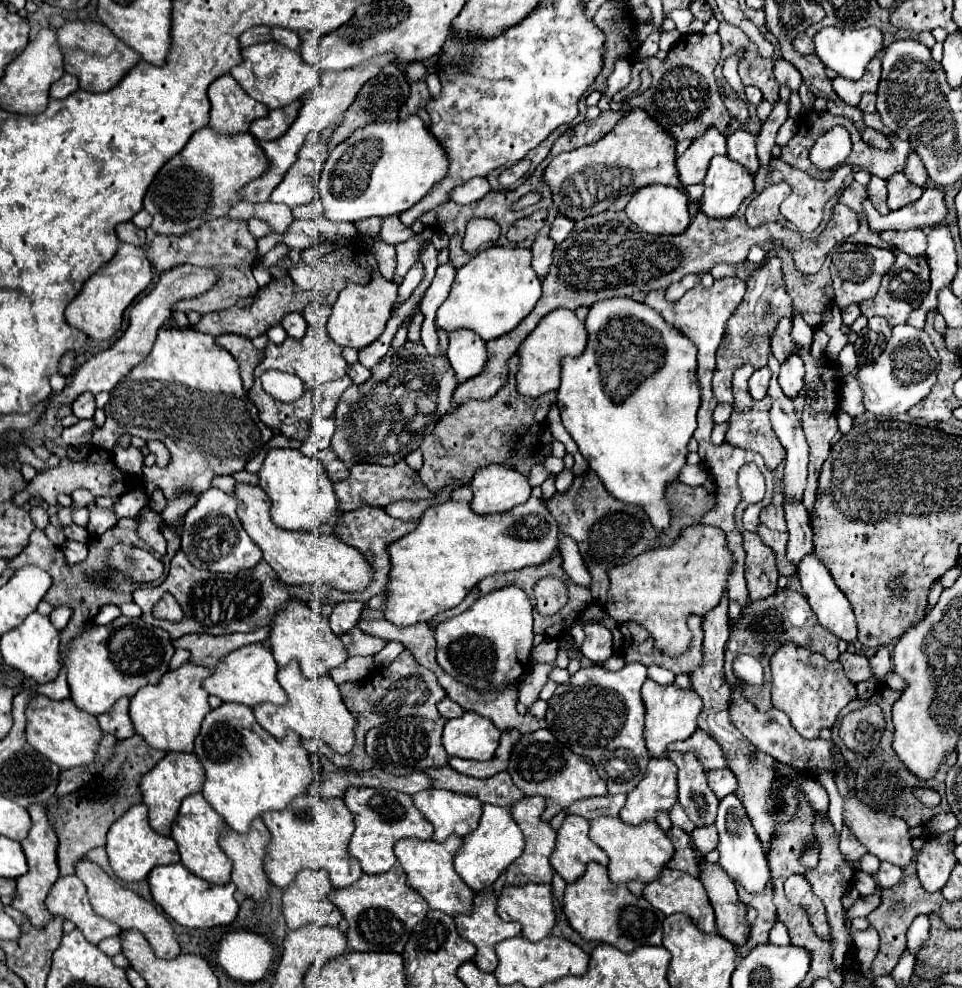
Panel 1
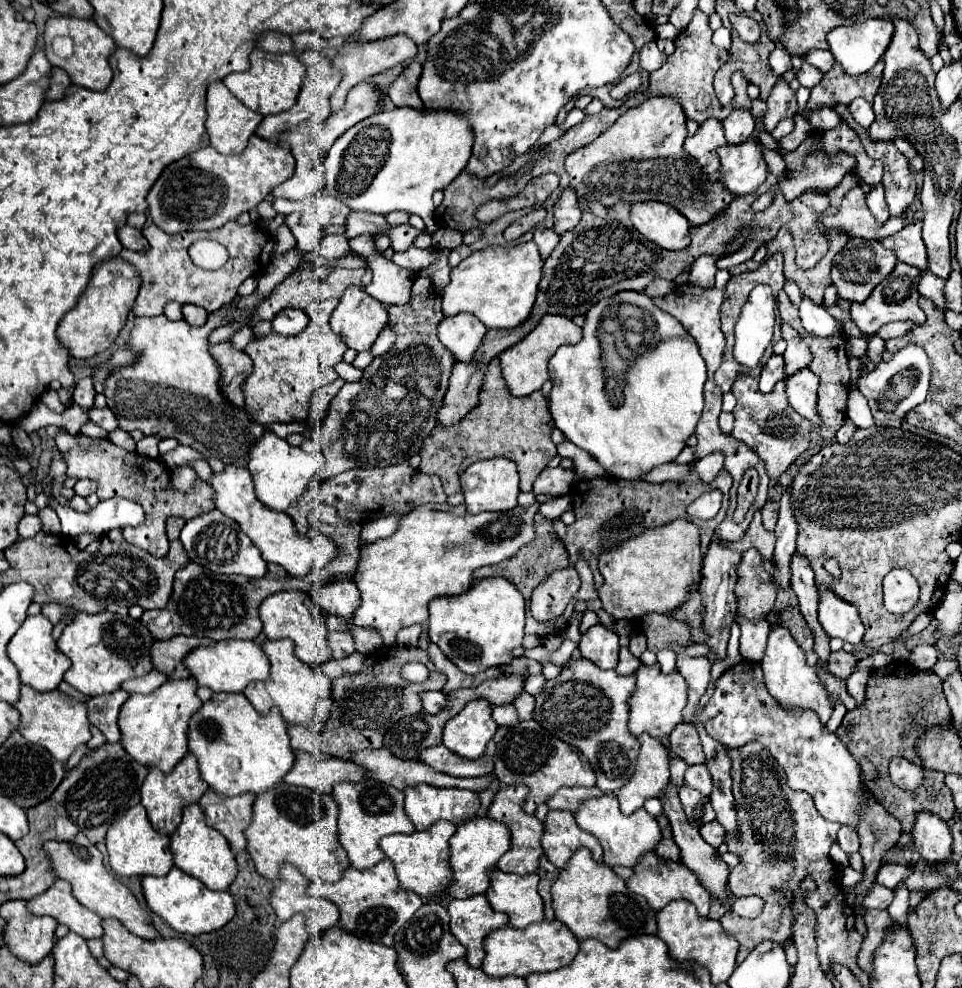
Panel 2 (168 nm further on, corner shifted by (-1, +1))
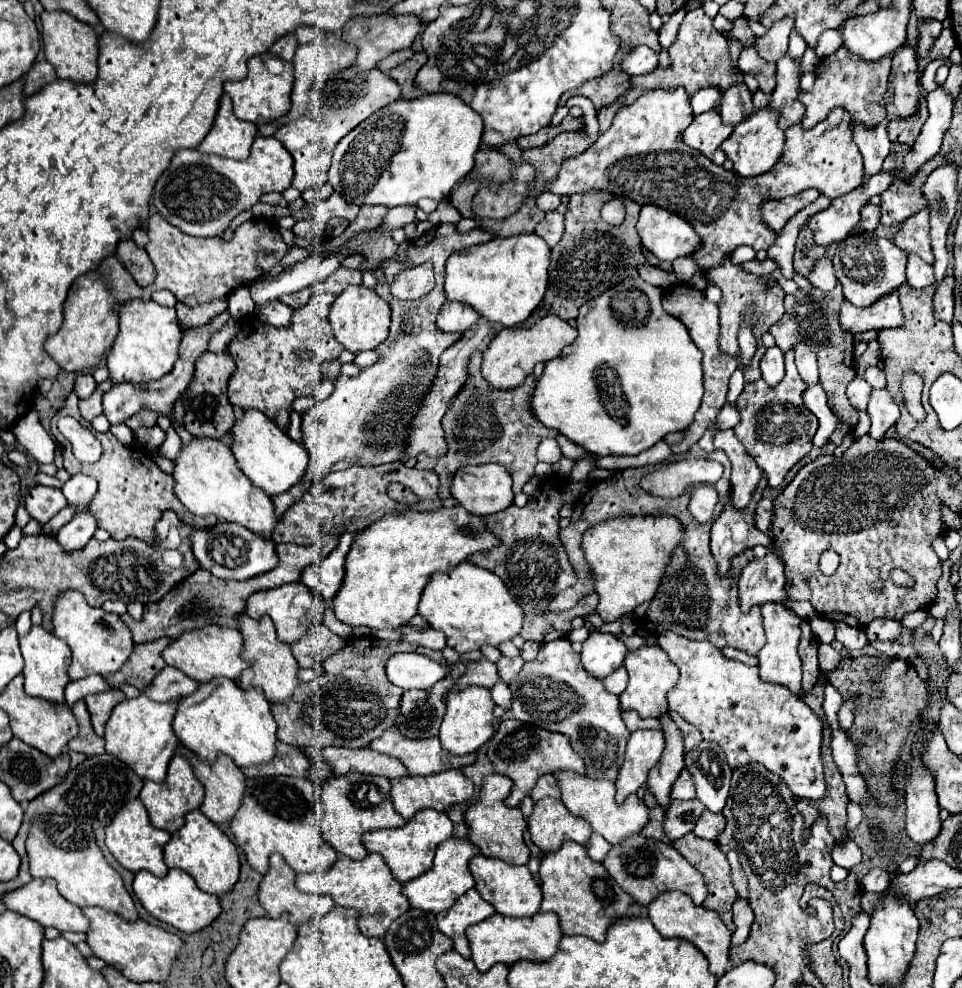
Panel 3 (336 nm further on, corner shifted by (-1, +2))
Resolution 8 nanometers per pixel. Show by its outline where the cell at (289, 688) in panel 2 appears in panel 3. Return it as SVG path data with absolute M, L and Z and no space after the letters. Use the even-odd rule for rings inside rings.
M242 616L240 618L240 632L244 638L244 658L252 662L252 666L248 670L244 670L244 674L236 680L236 684L240 688L262 688L266 698L274 704L284 704L292 698L294 690L300 686L300 678L298 678L298 662L292 656L292 650L288 644L282 644L276 638L276 630L272 624L272 618L262 618L262 620L254 620L250 616Z

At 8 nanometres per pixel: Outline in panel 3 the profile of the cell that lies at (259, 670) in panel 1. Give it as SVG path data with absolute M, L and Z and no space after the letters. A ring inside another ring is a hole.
M206 626L202 630L192 630L192 632L178 636L162 652L162 658L166 660L168 666L182 670L186 676L194 678L196 682L212 682L214 678L236 680L246 668L250 668L250 662L242 658L240 632L232 628L218 628L218 626Z

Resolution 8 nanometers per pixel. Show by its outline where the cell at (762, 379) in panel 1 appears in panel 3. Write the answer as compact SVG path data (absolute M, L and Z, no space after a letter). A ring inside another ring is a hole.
M778 346L768 348L760 360L760 370L766 384L776 386L784 378L784 352Z

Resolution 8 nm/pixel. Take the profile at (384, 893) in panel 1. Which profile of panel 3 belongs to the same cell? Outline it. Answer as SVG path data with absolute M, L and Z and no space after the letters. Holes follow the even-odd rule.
M368 854L364 860L340 858L328 872L304 872L296 876L298 890L306 894L326 894L336 906L358 910L358 928L364 936L382 938L390 924L410 910L408 898L402 894L402 884L390 874L380 854Z

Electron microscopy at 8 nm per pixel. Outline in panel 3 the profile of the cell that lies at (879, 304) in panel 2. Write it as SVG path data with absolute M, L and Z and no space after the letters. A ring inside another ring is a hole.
M892 290L890 294L878 298L868 308L856 308L850 302L842 304L840 310L840 324L844 330L856 334L856 332L868 332L868 330L884 330L884 328L898 328L902 326L902 306L898 300L898 290Z

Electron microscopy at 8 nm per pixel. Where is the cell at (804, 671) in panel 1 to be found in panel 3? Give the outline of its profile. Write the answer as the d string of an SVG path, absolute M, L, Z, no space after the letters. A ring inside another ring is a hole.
M766 602L762 606L764 616L764 630L766 630L766 644L758 652L758 668L760 678L764 682L782 684L796 696L802 696L802 670L800 670L800 658L798 658L798 640L800 640L800 618L792 614L782 602Z

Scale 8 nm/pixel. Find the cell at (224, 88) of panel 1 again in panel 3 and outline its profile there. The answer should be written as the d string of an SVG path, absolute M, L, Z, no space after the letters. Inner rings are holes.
M224 94L218 104L214 126L208 132L208 136L202 140L198 150L234 160L246 160L256 132L258 132L256 124L242 122L240 118L236 118L230 96Z

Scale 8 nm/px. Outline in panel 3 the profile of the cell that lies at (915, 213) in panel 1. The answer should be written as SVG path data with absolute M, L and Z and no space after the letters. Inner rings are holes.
M897 168L882 171L872 176L864 186L834 198L830 208L814 214L810 218L810 228L814 230L814 240L820 246L830 246L830 242L842 242L860 224L861 208L874 195L880 195L890 186Z

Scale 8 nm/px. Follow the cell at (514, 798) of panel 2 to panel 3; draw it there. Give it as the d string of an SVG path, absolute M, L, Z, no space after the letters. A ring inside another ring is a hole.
M502 774L486 776L478 802L466 812L466 824L470 828L470 840L480 848L484 856L504 860L506 864L512 864L512 866L522 866L522 864L528 864L528 858L530 858L530 850L524 844L524 830L528 824L520 808L510 808L504 804L504 800L510 796L510 790L512 790L510 778Z

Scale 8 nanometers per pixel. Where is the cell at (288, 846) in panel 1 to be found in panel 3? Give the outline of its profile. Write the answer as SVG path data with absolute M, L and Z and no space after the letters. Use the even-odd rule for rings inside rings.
M270 776L270 778L248 778L248 786L242 798L242 806L232 820L232 832L236 844L244 850L248 864L258 870L260 874L268 872L268 856L280 854L284 856L286 864L290 864L296 872L326 872L338 860L336 850L322 838L320 822L322 818L322 804L320 792L308 778L292 778L292 776Z

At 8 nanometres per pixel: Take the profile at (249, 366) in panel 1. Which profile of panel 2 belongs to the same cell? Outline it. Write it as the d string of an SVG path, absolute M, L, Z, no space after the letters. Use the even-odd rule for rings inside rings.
M218 343L210 347L212 359L220 369L220 391L234 407L244 407L244 395L240 385L252 371L250 357L244 351L234 349L230 343Z

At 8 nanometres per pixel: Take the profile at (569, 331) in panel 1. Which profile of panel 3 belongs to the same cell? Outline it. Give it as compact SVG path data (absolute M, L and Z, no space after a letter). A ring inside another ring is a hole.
M546 314L542 320L538 320L532 328L526 328L526 330L502 328L496 334L496 338L490 342L488 350L484 352L482 374L494 388L500 388L500 390L518 388L532 374L538 362L548 362L556 358L564 346L574 342L574 338L576 338L576 330L556 314Z

